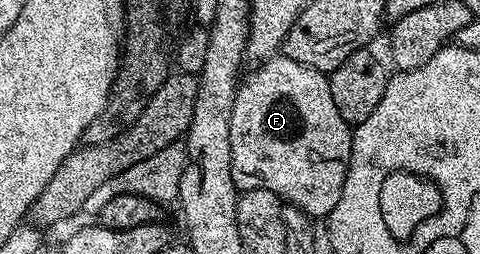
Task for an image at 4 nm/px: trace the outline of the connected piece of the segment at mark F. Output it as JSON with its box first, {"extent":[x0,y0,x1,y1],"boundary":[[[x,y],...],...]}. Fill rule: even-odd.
{"extent":[231,52,353,219],"boundary":[[[278,52],[272,58],[266,58],[264,62],[253,68],[249,75],[247,74],[244,75],[243,81],[237,87],[235,104],[231,112],[231,176],[233,183],[241,192],[247,190],[275,192],[278,198],[297,206],[303,213],[309,215],[310,219],[328,219],[330,212],[335,208],[335,204],[339,204],[341,199],[343,184],[347,180],[347,172],[349,171],[351,144],[353,143],[353,130],[350,123],[345,122],[343,116],[339,116],[339,108],[335,108],[335,100],[331,96],[329,74],[324,70],[311,68],[307,64],[299,64],[299,60],[291,60],[284,52]]]}

